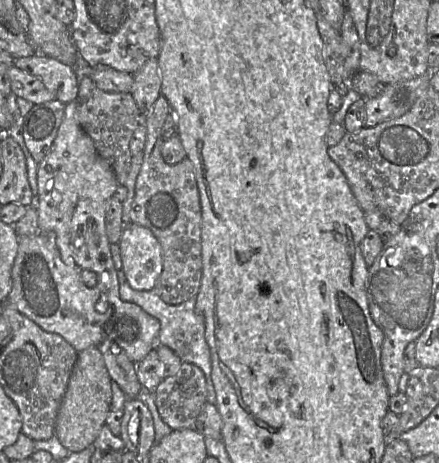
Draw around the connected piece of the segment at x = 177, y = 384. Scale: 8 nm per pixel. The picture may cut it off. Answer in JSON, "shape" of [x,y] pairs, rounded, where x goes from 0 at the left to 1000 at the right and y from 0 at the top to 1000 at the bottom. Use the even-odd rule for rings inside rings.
{"shape":[[[415,784],[401,808],[376,814],[349,844],[369,907],[392,927],[444,927],[446,903],[472,868],[469,816],[462,801],[435,784]]]}

